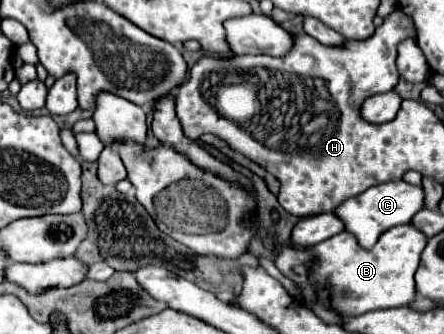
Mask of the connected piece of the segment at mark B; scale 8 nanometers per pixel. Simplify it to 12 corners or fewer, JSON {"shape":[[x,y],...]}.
{"shape":[[390,228],[370,250],[340,232],[312,250],[282,248],[276,266],[294,270],[316,260],[332,310],[408,306],[428,238]]}

